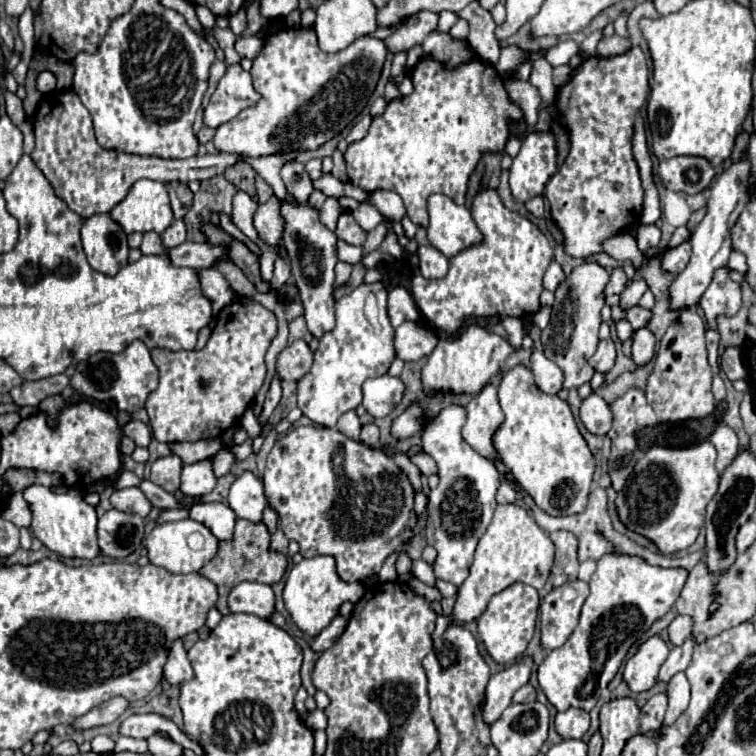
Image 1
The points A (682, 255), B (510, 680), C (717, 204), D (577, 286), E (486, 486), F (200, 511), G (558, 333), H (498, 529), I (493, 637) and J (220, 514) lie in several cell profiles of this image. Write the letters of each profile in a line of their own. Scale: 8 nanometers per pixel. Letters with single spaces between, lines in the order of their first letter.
A
B
C
D G
E
F J
H
I

